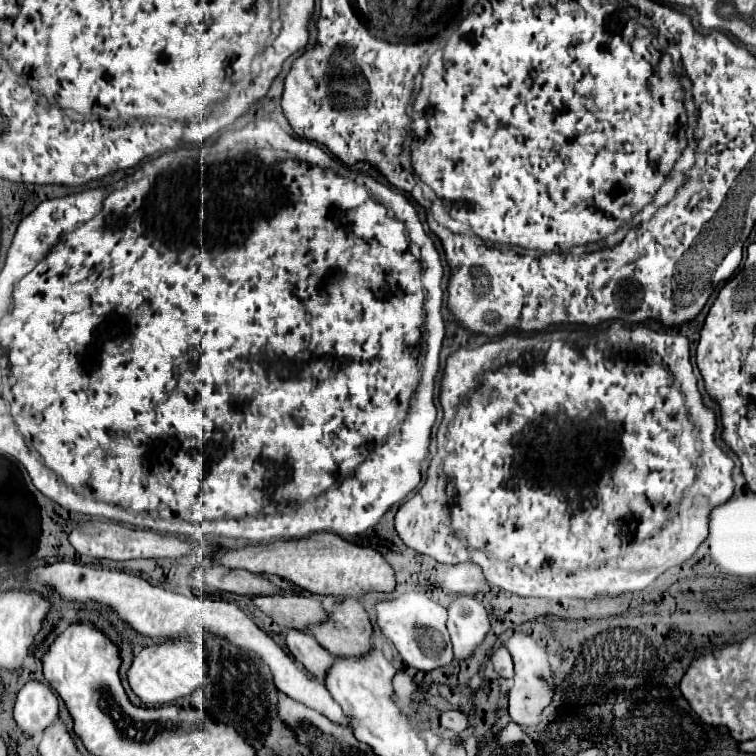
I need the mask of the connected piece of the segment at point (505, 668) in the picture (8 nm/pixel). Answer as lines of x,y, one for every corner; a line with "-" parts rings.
501,647
501,649
495,653
493,665
495,665
495,671
497,671
501,677
505,677
505,679
513,677
513,661
511,661
511,655
507,653
505,647

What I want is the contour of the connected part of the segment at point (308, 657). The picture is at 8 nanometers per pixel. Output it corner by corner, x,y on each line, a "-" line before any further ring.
287,631
285,643
293,657
315,677
325,683
325,671
329,671
329,663
333,663
333,655
325,651
311,633
307,631

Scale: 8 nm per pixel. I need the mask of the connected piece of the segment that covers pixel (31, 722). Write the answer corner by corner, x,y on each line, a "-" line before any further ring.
31,679
21,687
13,713
25,735
37,735
59,719
57,695
45,681

